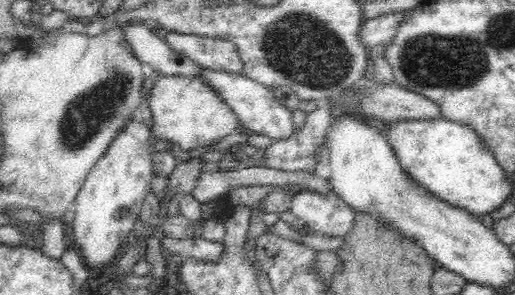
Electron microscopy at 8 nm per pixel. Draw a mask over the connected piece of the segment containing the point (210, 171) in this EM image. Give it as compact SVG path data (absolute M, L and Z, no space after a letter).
M204 163L200 166L200 173L198 176L198 183L196 187L191 191L192 197L198 203L208 203L213 201L220 195L225 195L226 191L232 190L239 186L252 186L252 185L276 185L280 187L291 186L292 183L295 185L303 185L303 190L314 190L318 192L327 192L330 190L328 181L324 177L318 177L314 172L306 171L288 171L279 170L272 167L238 167L231 170L220 170L218 163Z

